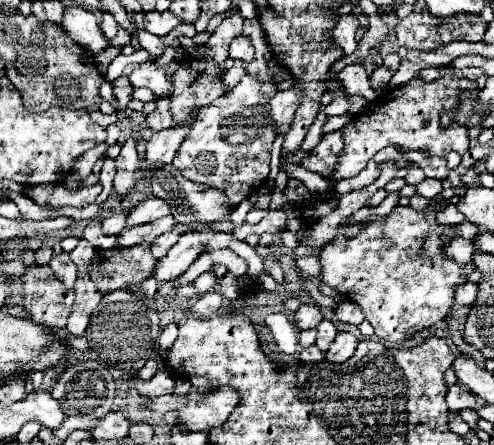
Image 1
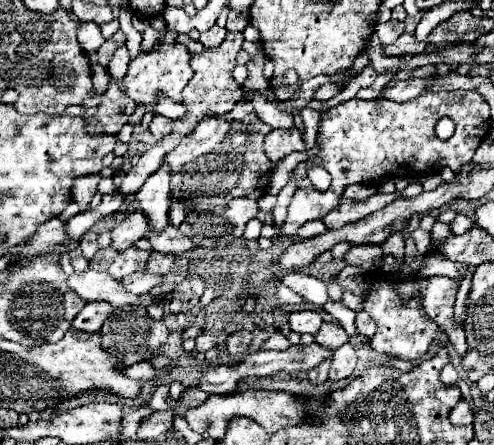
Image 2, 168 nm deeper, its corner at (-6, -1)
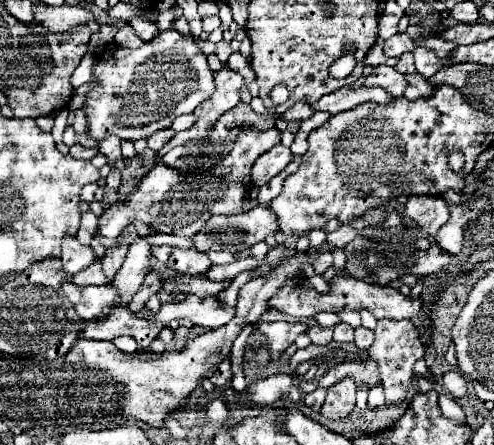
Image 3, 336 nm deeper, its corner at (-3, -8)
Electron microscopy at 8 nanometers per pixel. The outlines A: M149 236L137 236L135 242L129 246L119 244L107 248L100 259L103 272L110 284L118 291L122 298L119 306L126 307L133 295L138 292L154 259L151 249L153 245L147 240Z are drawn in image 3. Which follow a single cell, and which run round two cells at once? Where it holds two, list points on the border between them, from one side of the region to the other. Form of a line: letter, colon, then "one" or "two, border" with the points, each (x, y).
A: two, border (128, 246), (122, 264), (111, 281)

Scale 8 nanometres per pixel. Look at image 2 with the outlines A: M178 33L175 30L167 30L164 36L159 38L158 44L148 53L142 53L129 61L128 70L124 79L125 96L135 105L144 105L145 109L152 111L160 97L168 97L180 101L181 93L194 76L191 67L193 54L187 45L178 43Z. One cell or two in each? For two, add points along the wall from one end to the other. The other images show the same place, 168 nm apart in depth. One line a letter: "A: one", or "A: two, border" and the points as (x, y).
A: one

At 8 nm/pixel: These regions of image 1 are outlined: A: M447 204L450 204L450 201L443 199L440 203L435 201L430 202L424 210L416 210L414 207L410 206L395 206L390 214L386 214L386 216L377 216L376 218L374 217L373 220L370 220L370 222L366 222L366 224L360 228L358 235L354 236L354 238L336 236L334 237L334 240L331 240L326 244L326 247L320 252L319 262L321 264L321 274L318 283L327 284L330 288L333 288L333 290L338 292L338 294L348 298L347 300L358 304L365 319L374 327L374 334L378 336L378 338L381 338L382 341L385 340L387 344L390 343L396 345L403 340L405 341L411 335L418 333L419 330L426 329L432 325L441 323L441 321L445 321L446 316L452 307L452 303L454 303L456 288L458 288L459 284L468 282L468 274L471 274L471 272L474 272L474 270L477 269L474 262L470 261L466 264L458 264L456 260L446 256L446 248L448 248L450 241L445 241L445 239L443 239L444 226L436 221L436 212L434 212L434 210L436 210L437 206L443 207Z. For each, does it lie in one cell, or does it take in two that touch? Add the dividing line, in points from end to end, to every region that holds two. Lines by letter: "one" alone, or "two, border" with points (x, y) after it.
A: one

